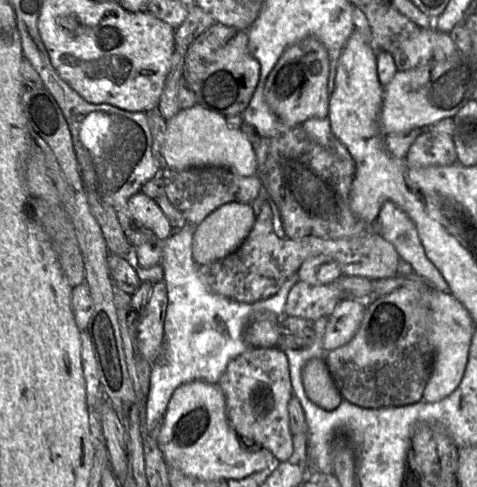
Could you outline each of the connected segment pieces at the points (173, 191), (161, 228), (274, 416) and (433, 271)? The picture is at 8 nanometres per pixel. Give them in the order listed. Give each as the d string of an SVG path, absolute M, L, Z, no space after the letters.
M217 166L189 168L181 171L163 168L160 176L165 183L169 201L182 213L186 222L193 225L199 225L210 213L224 204L230 202L251 204L262 189L258 174L245 177Z
M139 192L128 200L126 206L134 219L151 230L157 239L166 240L170 237L172 225L150 197Z
M250 346L230 361L218 386L225 395L229 422L243 444L259 444L270 450L278 461L288 461L294 442L288 408L293 391L286 354L279 348Z
M386 201L381 206L375 231L395 247L418 277L429 281L438 291L449 292L444 278L427 258L414 222L393 202Z

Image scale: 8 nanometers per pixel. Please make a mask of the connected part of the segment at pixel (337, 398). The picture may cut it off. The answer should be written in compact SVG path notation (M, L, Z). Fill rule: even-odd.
M312 358L305 364L302 382L308 398L324 410L335 410L342 401L338 387L323 359Z

